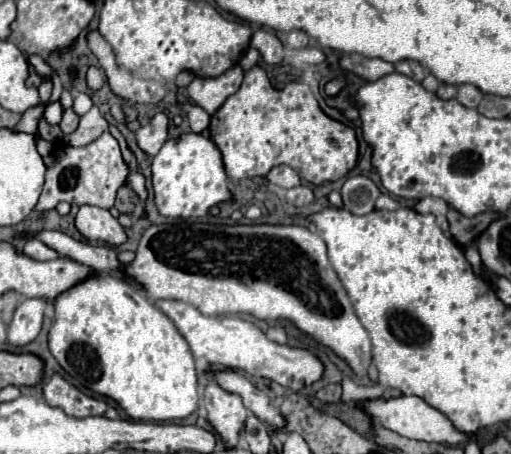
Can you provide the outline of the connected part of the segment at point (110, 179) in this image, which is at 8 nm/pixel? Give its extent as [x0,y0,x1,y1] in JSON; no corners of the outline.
[35,132,129,210]

